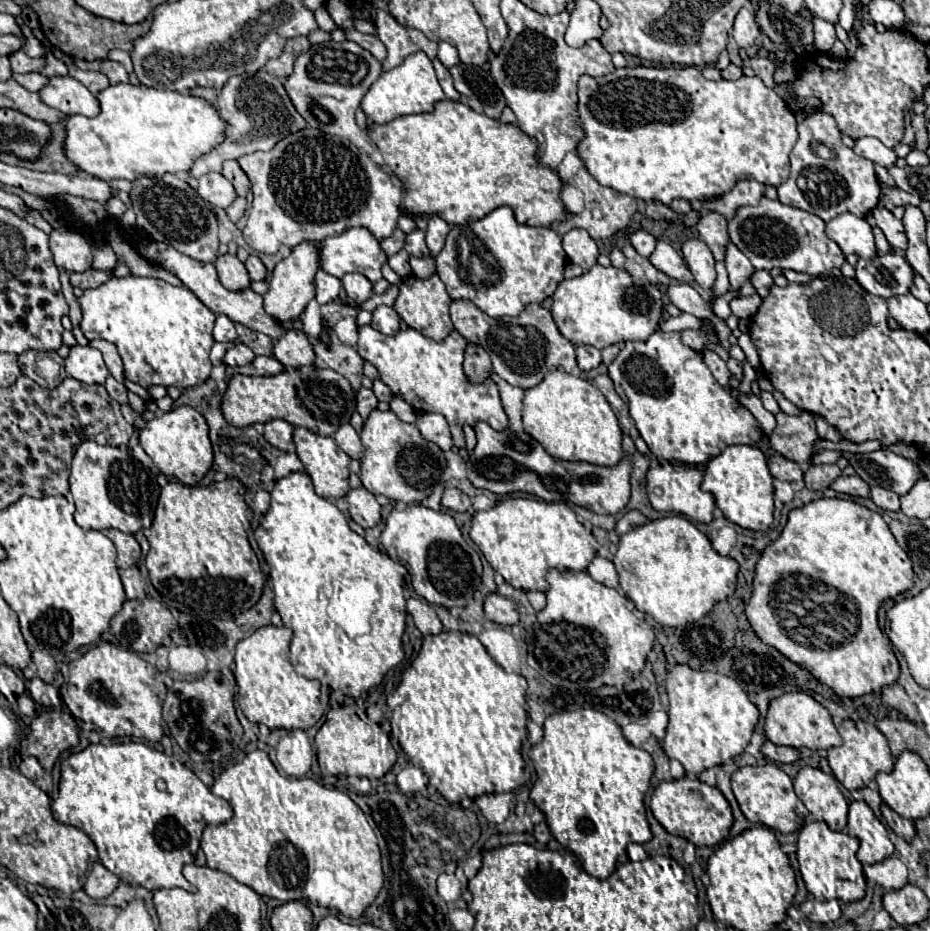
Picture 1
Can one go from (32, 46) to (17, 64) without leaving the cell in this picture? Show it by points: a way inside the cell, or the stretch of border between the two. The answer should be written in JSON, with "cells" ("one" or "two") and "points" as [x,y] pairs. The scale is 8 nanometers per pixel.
{"cells":"two","points":[[22,49],[24,51],[24,54],[26,54],[26,56],[29,56],[30,58],[41,58],[45,55]]}

